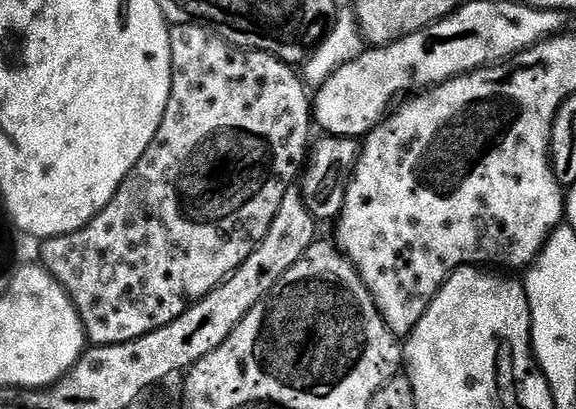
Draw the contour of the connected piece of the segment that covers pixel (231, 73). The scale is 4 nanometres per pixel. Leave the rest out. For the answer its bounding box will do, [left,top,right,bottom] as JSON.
[41,22,312,347]

